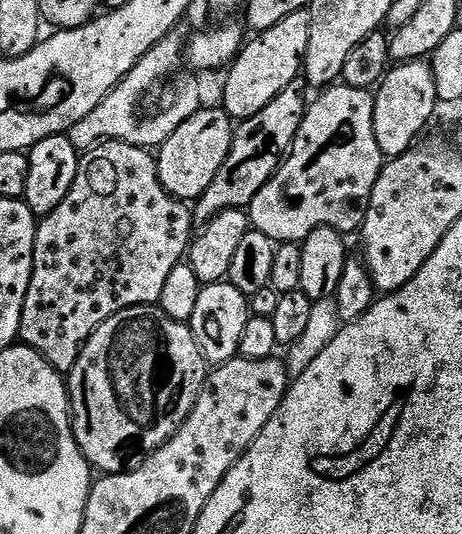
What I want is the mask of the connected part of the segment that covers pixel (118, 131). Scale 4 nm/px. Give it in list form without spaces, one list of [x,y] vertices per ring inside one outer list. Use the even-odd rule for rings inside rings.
[[[172,32],[171,35],[154,44],[140,58],[138,65],[130,69],[128,76],[100,102],[98,109],[94,109],[94,113],[90,113],[82,121],[78,121],[78,125],[72,127],[70,138],[77,151],[83,153],[101,141],[115,141],[145,149],[159,149],[172,136],[170,124],[181,118],[179,109],[172,107],[169,111],[162,112],[160,119],[143,119],[140,116],[140,102],[143,101],[144,94],[158,86],[163,79],[170,78],[179,69],[180,63],[182,67],[184,39],[179,35],[179,32]]]

